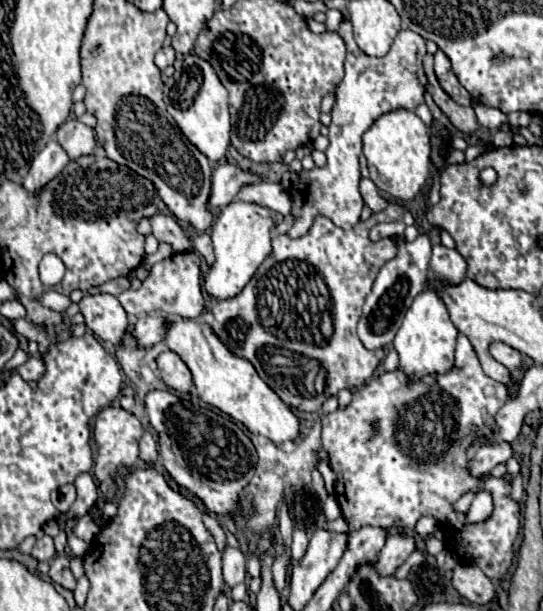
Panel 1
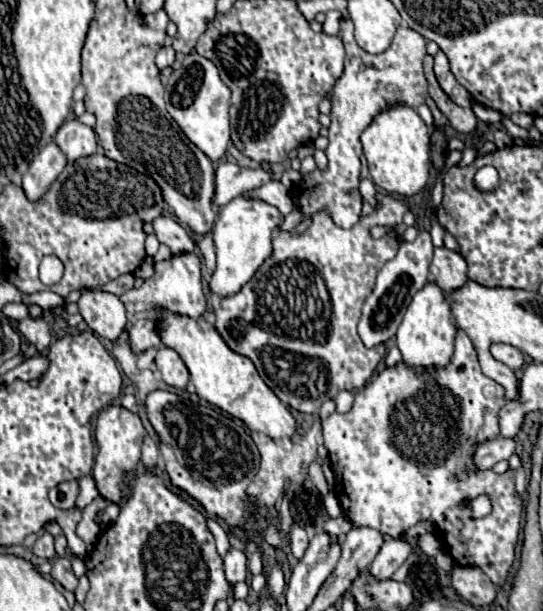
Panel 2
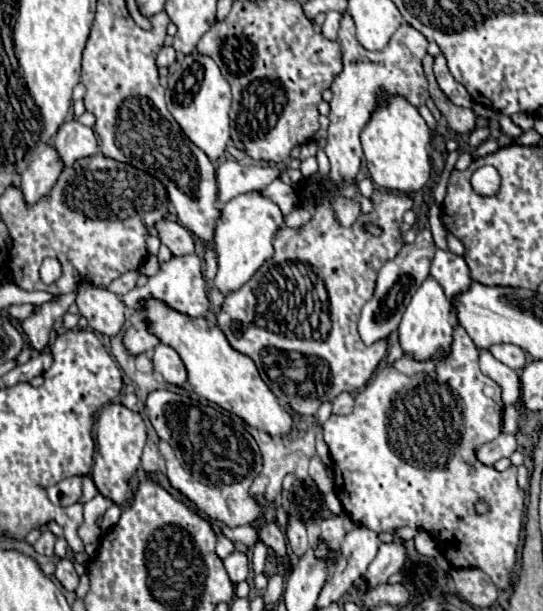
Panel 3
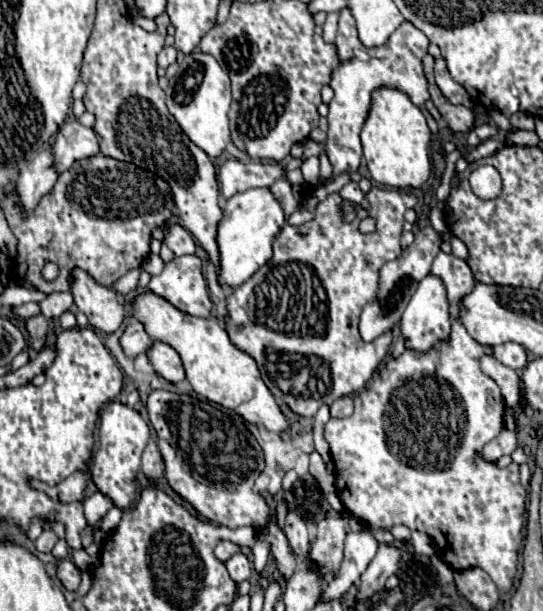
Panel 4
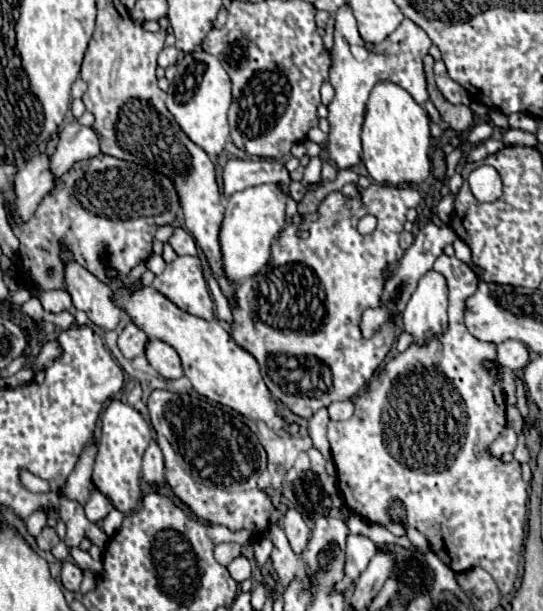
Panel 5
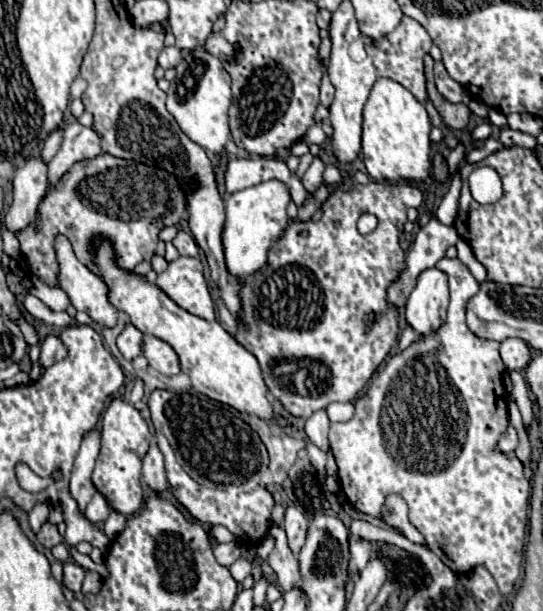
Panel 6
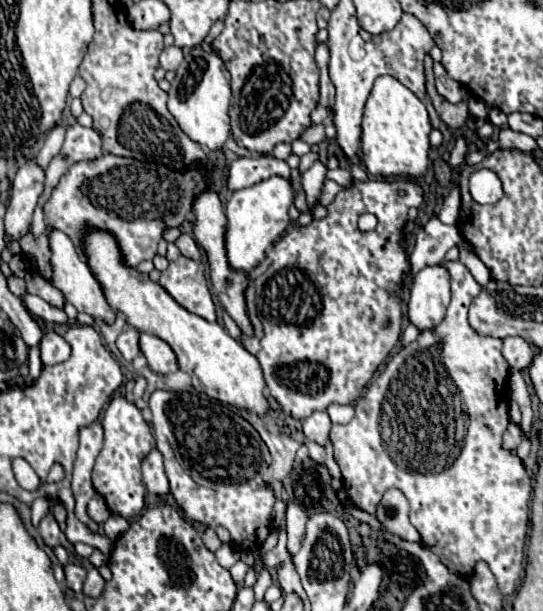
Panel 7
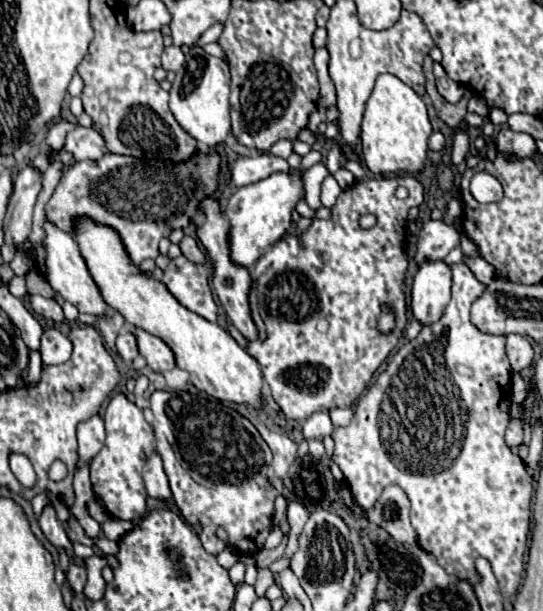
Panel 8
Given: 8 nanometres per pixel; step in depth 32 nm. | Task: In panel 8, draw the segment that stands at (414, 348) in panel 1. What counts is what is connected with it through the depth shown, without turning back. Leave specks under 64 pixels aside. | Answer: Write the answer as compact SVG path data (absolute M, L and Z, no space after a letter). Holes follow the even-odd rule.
M426 262L418 268L412 284L410 312L422 326L434 324L444 314L450 300L452 274L446 262Z

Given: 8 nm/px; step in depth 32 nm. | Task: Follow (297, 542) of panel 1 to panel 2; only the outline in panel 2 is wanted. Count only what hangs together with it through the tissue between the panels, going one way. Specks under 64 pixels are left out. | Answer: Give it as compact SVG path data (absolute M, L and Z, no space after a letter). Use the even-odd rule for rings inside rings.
M298 524L292 526L290 530L290 548L296 560L300 560L300 556L304 556L306 548L308 548L308 536L305 528L300 528Z

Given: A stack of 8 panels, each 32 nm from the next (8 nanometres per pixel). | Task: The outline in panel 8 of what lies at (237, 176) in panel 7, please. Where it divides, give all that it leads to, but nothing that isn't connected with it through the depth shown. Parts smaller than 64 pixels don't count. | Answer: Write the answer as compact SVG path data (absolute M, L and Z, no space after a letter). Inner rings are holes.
M258 154L250 158L238 158L232 166L232 184L236 188L260 182L276 172L290 172L286 160L276 158L272 154Z

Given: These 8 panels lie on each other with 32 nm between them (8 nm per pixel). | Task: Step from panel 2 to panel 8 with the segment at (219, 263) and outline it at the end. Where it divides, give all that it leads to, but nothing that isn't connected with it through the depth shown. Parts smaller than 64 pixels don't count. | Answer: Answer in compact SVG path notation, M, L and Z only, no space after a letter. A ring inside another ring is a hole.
M272 174L256 184L238 188L226 206L226 216L230 220L230 234L228 234L228 246L230 246L230 260L236 266L252 268L260 256L262 248L272 246L278 242L292 226L292 210L296 202L304 196L302 188L302 176L298 174Z

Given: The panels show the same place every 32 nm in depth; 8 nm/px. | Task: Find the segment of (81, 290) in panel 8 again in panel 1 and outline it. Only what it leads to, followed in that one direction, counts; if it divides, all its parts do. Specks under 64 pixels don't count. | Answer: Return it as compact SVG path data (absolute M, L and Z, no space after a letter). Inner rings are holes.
M112 294L84 296L78 306L86 318L86 326L100 340L114 344L114 348L122 346L122 338L128 328L128 316L116 296Z

